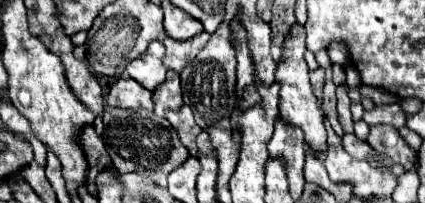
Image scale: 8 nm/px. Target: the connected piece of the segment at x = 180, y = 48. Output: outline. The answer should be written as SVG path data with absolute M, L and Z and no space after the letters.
M205 31L187 41L175 41L171 37L165 37L163 45L167 51L163 57L163 65L167 69L181 73L181 69L185 69L185 65L189 65L189 61L193 61L193 57L205 47L207 41L209 41L209 33L205 33Z

